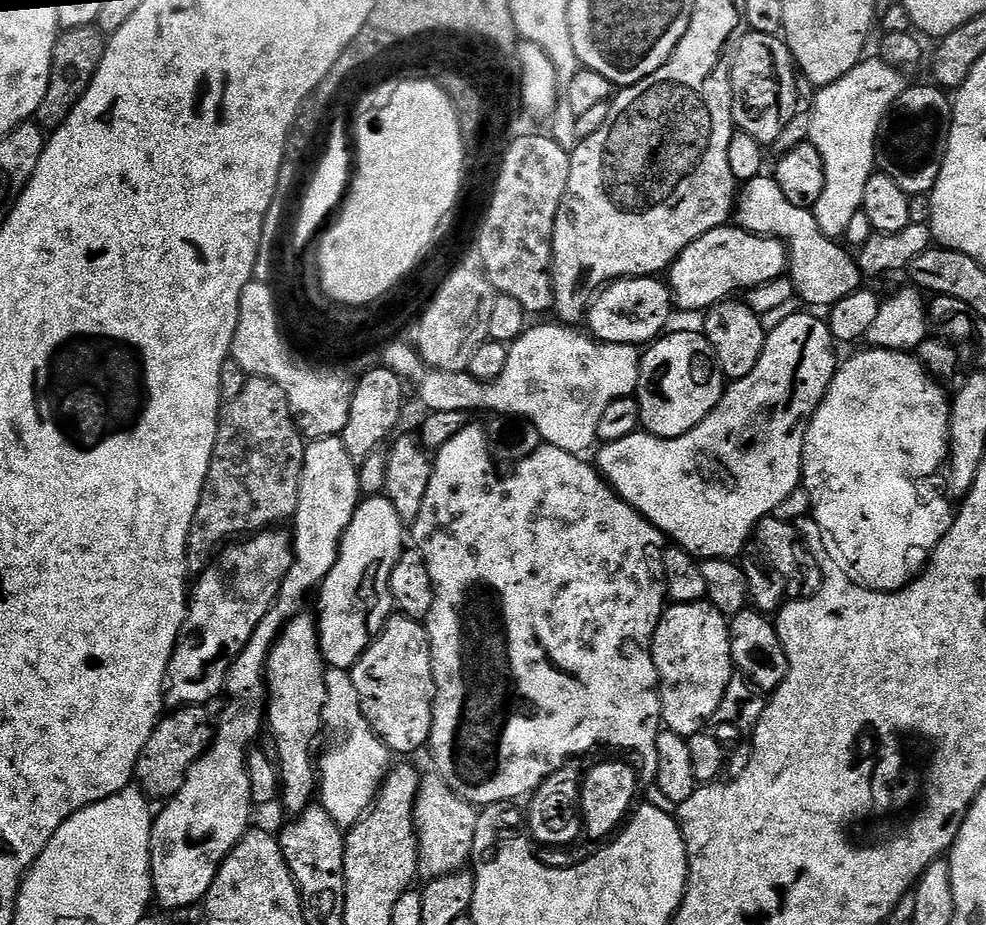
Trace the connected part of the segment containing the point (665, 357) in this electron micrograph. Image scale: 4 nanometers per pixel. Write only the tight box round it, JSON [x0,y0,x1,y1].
[630,332,718,437]

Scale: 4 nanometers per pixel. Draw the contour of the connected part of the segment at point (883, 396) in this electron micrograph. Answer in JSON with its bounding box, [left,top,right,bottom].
[796,342,954,594]

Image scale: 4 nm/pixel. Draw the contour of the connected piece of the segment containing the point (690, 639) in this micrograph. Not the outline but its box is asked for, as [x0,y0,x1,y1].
[650,606,730,742]

